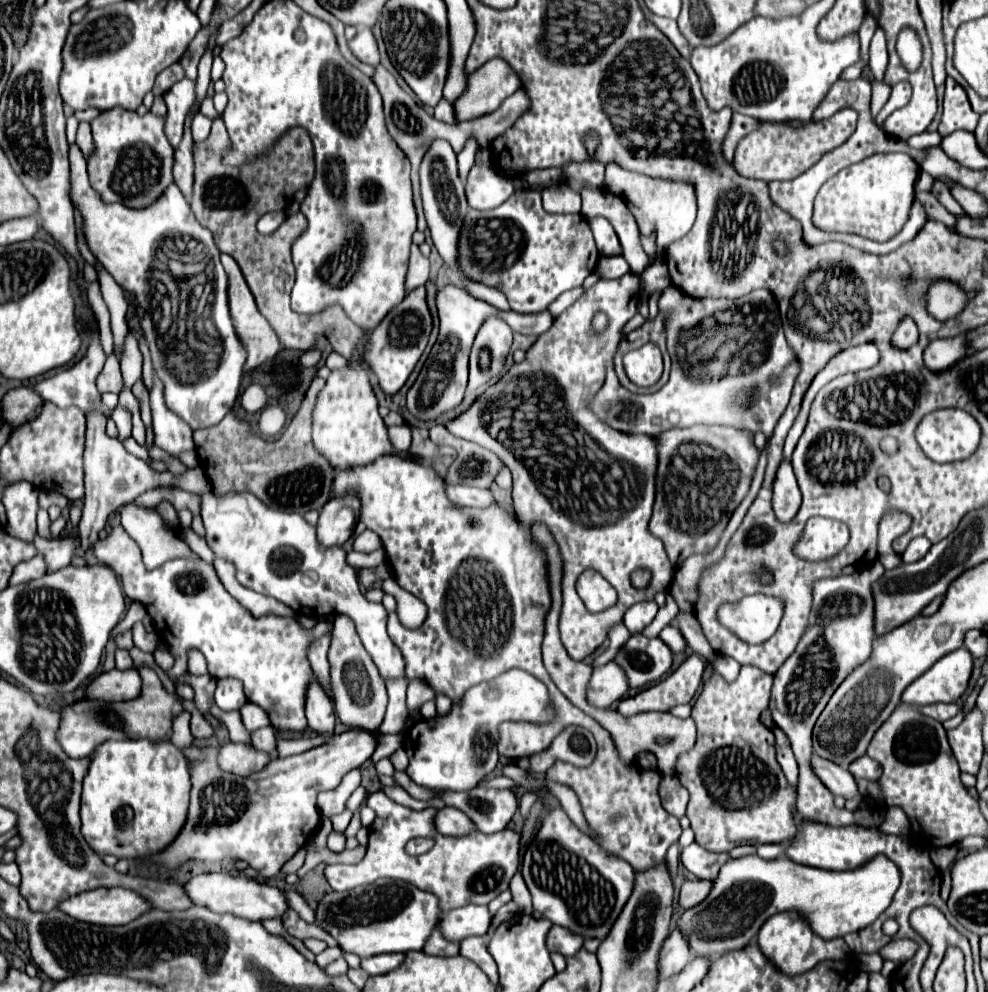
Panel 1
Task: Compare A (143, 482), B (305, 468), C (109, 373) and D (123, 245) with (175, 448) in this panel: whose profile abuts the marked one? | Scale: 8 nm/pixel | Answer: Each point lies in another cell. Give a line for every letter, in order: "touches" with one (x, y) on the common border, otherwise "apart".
A: apart
B: touches (193, 440)
C: apart
D: touches (170, 407)

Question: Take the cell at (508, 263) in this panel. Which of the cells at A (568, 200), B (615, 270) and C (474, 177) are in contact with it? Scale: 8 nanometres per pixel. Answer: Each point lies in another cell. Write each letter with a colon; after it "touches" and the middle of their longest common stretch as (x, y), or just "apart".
A: touches (554, 212)
B: touches (597, 264)
C: touches (494, 207)

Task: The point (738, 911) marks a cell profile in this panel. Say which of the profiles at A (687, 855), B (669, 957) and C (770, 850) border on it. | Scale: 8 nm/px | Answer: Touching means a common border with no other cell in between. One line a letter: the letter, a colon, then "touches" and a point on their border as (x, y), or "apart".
A: touches (719, 870)
B: touches (687, 939)
C: touches (767, 859)

